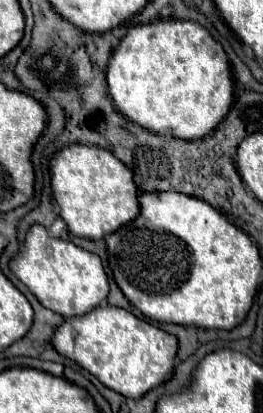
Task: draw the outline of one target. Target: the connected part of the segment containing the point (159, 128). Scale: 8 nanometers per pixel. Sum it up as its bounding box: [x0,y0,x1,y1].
[107,20,233,140]

